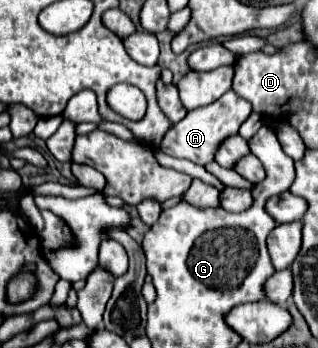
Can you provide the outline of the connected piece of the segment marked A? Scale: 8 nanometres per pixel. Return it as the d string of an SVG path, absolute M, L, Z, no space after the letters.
M228 91L218 101L210 103L206 107L190 111L180 123L172 125L168 129L168 133L164 135L164 139L160 143L160 149L166 155L182 157L182 159L190 159L190 161L194 161L198 165L206 165L206 163L210 163L214 159L214 151L216 151L218 143L222 143L222 139L238 133L240 125L246 121L246 117L250 113L252 113L250 103L246 103L246 99L238 97L234 91Z

